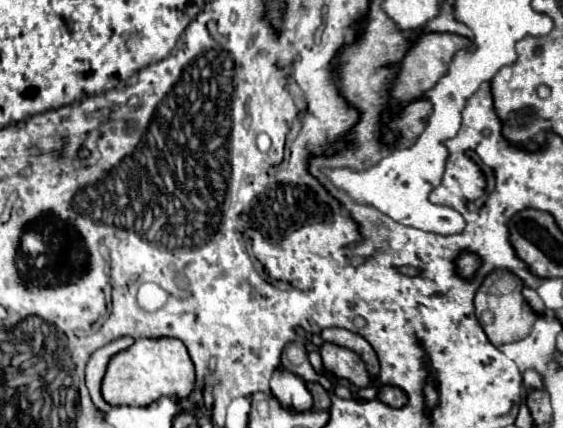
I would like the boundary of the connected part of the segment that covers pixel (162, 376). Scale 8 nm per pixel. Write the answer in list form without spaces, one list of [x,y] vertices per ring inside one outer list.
[[[175,337],[137,339],[129,349],[123,349],[111,357],[101,383],[101,395],[107,403],[135,407],[145,407],[162,396],[187,401],[191,399],[193,389],[195,389],[193,361],[183,341]]]

